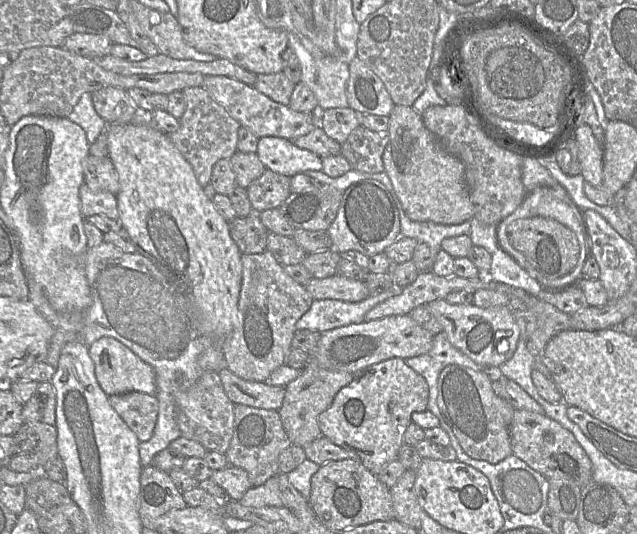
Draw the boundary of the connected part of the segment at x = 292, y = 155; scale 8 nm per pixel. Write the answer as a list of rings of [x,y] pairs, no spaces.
[[[266,136],[259,139],[257,155],[266,169],[292,177],[309,170],[322,170],[322,158],[297,147],[291,140]]]

